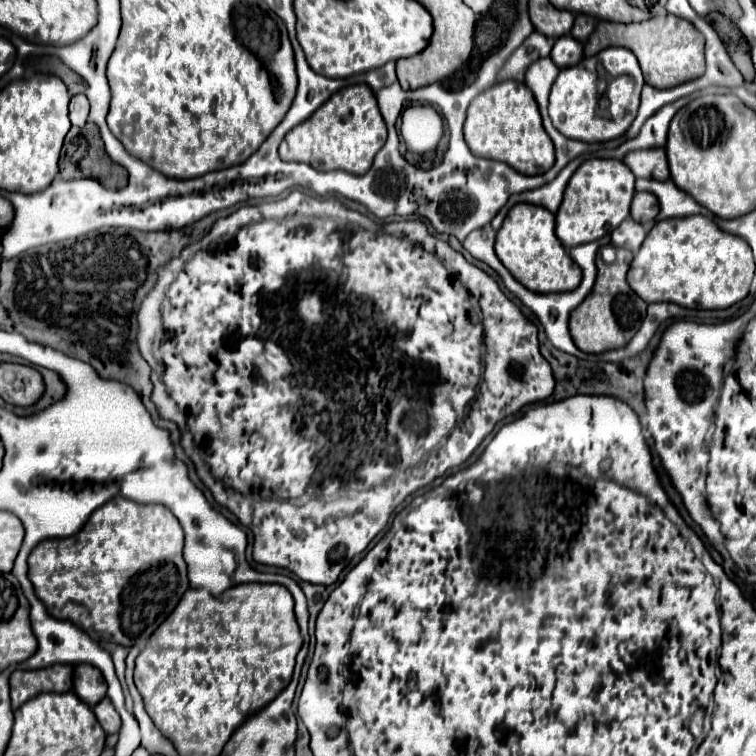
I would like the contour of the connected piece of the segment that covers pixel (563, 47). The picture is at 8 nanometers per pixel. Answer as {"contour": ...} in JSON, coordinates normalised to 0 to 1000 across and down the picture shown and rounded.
{"contour":[[[757,46],[738,49],[728,75],[741,91],[743,89],[754,89],[759,83],[767,83],[770,81],[770,57],[765,52],[759,52]]]}

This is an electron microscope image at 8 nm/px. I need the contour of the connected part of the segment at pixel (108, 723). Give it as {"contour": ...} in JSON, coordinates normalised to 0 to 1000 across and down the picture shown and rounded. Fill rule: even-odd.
{"contour":[[[138,922],[132,930],[127,930],[122,935],[122,940],[124,940],[130,956],[135,959],[135,964],[143,972],[146,970],[156,970],[156,964],[159,964],[159,946],[153,943],[153,938],[151,938],[151,933],[148,933],[148,927],[143,922]]]}

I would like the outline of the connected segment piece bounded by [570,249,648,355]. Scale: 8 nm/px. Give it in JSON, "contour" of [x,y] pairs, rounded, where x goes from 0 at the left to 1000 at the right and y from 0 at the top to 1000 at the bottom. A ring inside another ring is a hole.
{"contour":[[[815,329],[815,345],[799,348],[796,340],[788,340],[791,366],[780,390],[754,414],[754,443],[759,456],[772,467],[799,467],[815,459],[825,459],[854,419],[857,401],[847,396],[831,377],[828,361],[836,348],[836,335],[828,329]]]}

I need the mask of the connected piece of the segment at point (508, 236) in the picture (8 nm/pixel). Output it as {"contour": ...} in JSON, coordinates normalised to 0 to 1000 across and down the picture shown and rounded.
{"contour":[[[701,269],[680,271],[656,311],[656,332],[659,343],[664,343],[664,351],[701,385],[757,385],[767,374],[767,358],[762,348],[754,343],[733,308],[733,282],[722,279],[720,274]]]}

